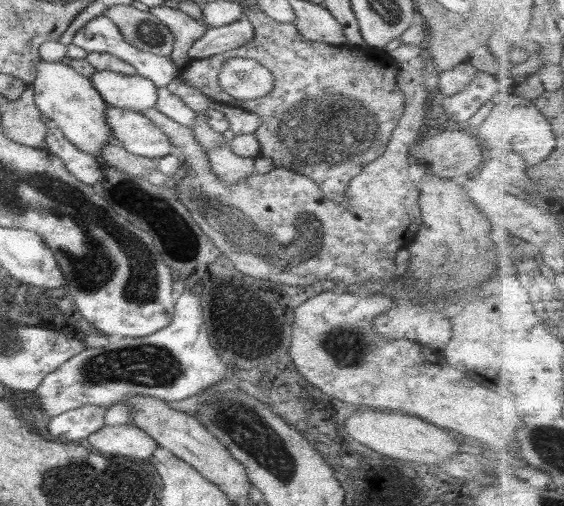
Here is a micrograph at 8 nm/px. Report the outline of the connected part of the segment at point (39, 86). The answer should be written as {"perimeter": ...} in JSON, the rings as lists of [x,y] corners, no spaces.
{"perimeter":[[[40,60],[36,62],[35,70],[36,79],[30,84],[33,86],[34,103],[37,108],[49,117],[52,124],[58,126],[68,141],[80,151],[94,157],[102,155],[103,147],[110,144],[110,140],[113,139],[111,127],[105,120],[105,111],[110,105],[102,99],[92,82],[61,61],[48,63]]]}

